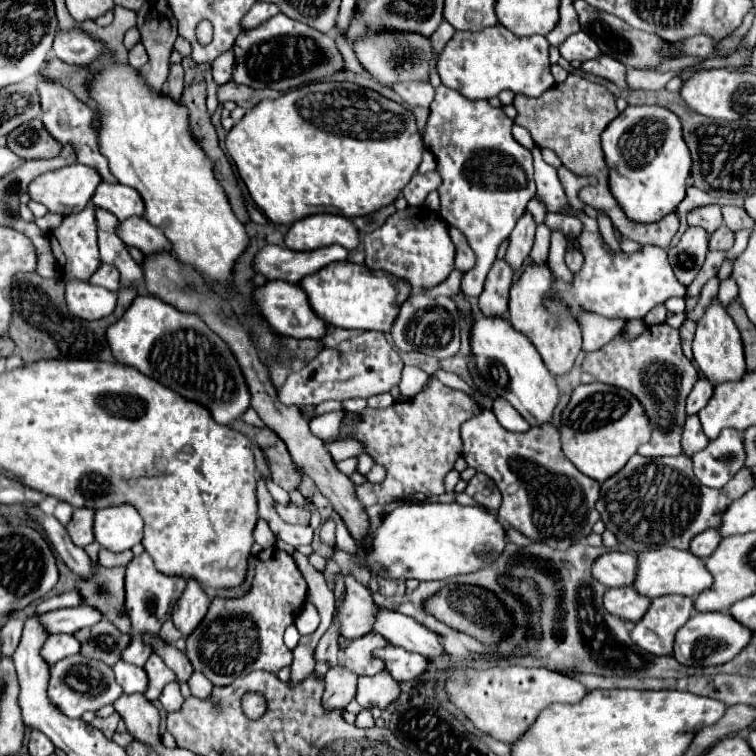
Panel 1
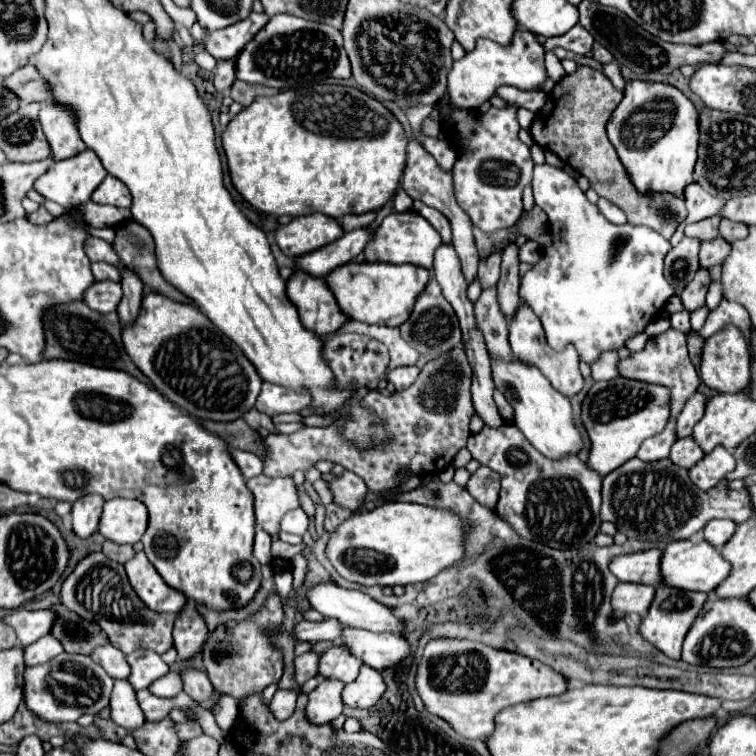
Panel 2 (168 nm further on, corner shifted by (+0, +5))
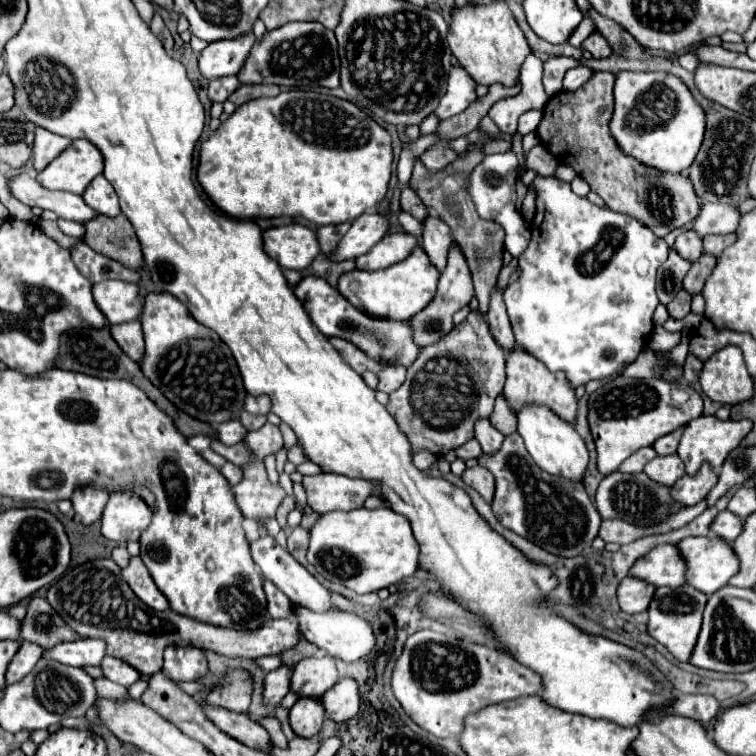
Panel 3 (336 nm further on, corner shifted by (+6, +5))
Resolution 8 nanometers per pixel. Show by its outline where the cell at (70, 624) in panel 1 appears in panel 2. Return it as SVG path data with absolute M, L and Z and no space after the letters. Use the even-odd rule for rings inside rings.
M19 608L19 610L15 610L11 616L7 616L3 620L15 628L19 642L23 646L27 646L27 644L39 640L41 636L51 634L55 618L59 618L59 614L55 610L29 612L25 608Z

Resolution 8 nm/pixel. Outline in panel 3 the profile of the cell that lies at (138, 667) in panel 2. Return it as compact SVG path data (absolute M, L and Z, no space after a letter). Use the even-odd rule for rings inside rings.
M105 656L105 660L101 662L101 670L107 680L113 680L121 686L131 686L133 682L137 682L141 678L139 672L135 672L135 668L131 668L123 660L111 658L111 656Z

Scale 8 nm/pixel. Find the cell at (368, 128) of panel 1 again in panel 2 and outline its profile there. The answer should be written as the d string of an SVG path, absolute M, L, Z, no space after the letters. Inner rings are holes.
M317 84L317 86L309 86L309 88L301 88L301 90L279 92L275 96L267 96L267 98L255 98L253 104L243 108L225 128L223 148L225 148L225 156L227 156L233 184L239 190L239 194L253 208L271 216L285 216L285 214L287 216L305 216L305 214L321 212L321 214L327 214L335 220L341 220L345 214L365 214L365 212L379 210L395 194L399 180L403 176L405 164L407 164L407 154L405 154L407 152L407 136L405 136L401 122L395 118L395 114L389 108L385 108L383 102L375 100L373 96L365 94L363 90L351 88L351 86L339 86L339 84Z

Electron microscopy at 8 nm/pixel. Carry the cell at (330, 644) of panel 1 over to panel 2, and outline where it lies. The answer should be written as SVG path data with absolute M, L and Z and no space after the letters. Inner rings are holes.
M309 650L309 652L295 658L295 670L297 670L295 680L299 686L305 684L309 678L319 676L319 656L321 656L319 652Z

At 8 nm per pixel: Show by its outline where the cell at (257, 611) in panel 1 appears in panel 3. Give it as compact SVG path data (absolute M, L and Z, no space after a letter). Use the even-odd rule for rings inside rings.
M243 670L229 672L225 682L221 682L205 696L205 702L227 708L231 712L245 712L251 702L251 676Z

